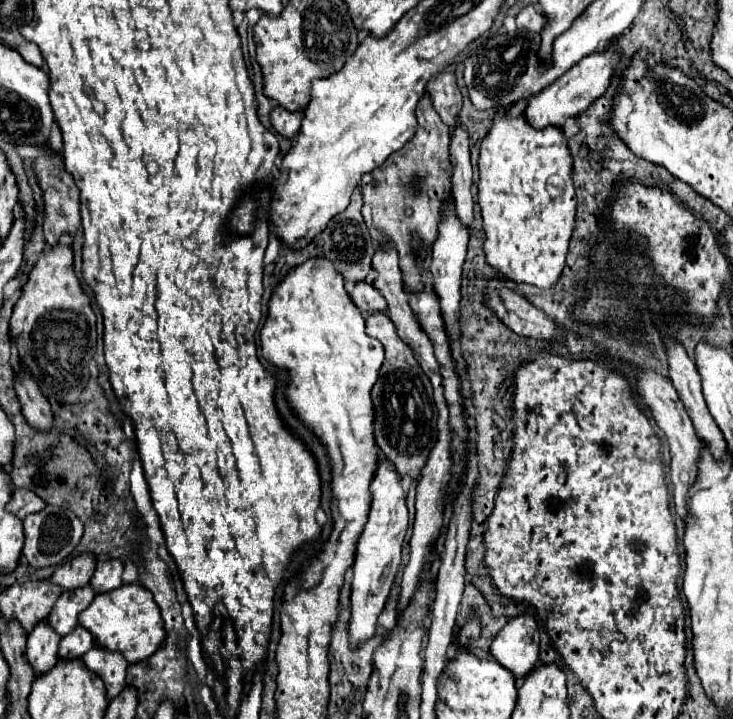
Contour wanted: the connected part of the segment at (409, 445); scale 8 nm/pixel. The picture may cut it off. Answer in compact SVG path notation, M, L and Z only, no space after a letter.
M360 281L358 285L354 285L352 301L358 305L362 313L370 313L366 317L366 333L370 337L376 337L386 351L380 377L372 389L376 443L380 451L392 461L392 465L396 467L400 475L408 475L416 479L422 467L426 465L430 449L434 447L438 439L438 429L436 429L438 409L432 397L432 383L420 369L416 357L412 355L412 349L396 335L396 329L390 317L386 313L372 313L372 311L386 309L386 301L382 301L382 293L378 293L378 289L374 289L372 283Z

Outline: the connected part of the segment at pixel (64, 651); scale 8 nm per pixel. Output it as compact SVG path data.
M78 625L66 637L62 637L58 655L64 659L74 659L74 657L82 657L92 647L94 647L94 637L90 637L90 633L86 633L86 629Z

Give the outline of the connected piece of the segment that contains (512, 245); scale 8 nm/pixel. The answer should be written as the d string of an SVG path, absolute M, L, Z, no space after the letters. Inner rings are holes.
M498 109L488 135L480 147L480 183L478 183L478 205L484 217L484 253L486 261L496 267L506 279L516 283L532 283L540 289L548 289L560 277L568 243L576 221L576 197L572 185L572 153L566 135L560 127L534 129L528 125L526 115L508 115L508 109Z

